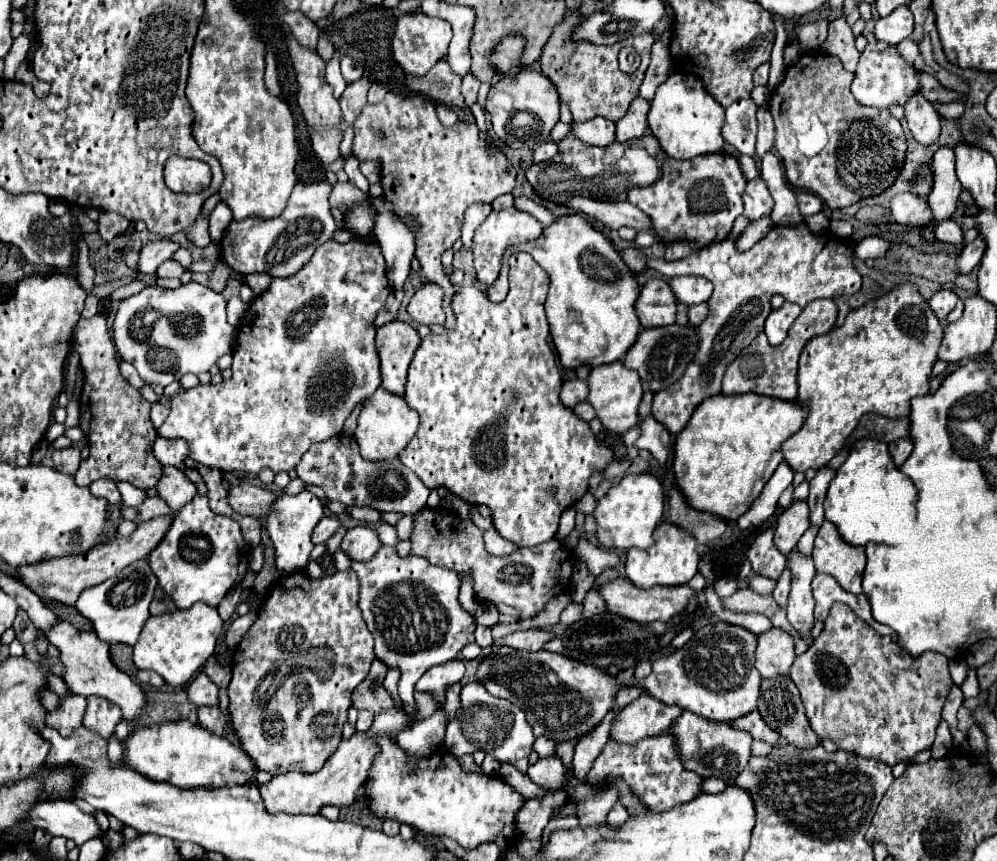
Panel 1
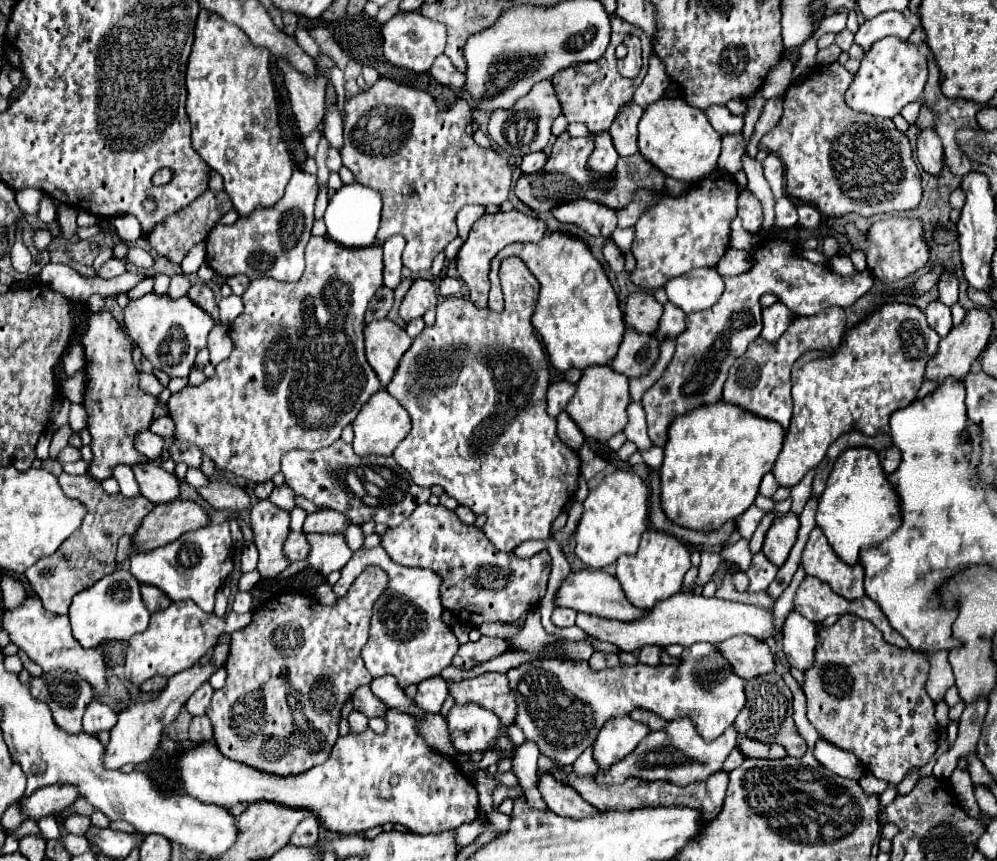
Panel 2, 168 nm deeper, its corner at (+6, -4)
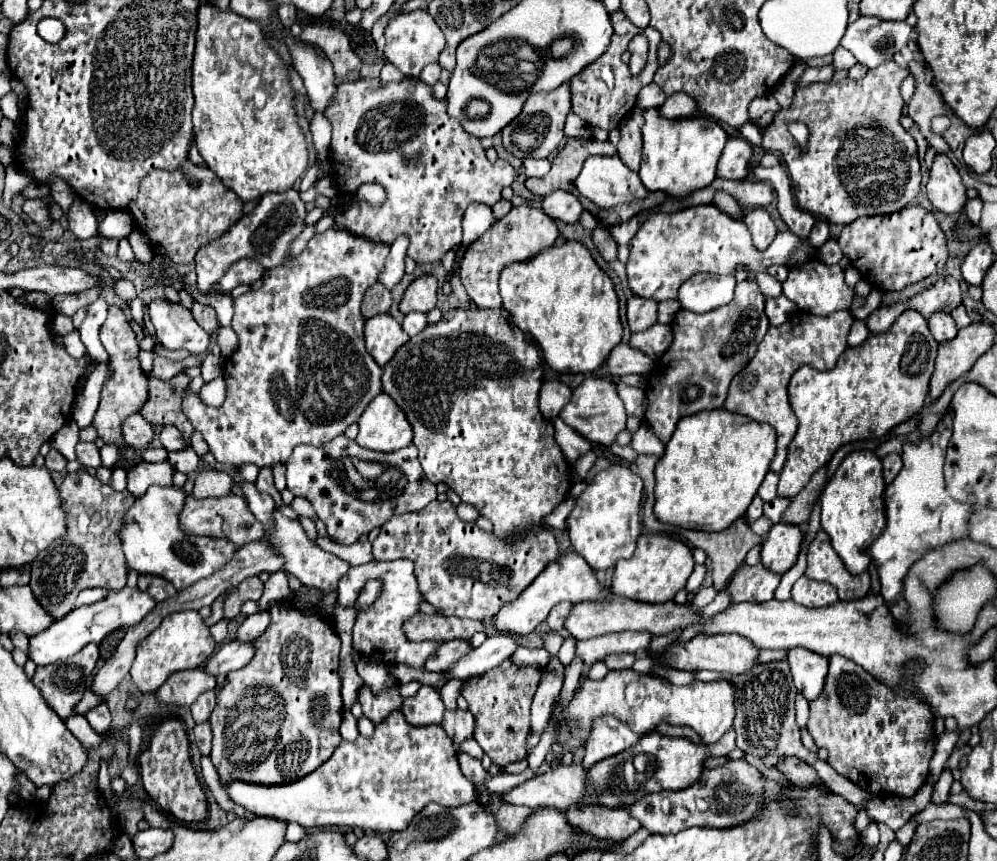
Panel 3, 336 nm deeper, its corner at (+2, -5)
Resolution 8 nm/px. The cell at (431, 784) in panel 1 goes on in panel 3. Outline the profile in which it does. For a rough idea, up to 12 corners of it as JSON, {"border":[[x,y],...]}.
{"border":[[399,710],[293,786],[233,802],[305,828],[401,832],[475,800],[453,740]]}

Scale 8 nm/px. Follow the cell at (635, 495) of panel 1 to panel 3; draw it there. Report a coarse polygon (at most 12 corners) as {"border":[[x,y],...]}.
{"border":[[611,464],[575,500],[569,540],[595,572],[633,556],[641,478]]}

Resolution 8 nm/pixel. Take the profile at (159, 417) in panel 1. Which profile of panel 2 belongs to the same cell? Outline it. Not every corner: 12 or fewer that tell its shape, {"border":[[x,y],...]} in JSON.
{"border":[[161,415],[149,429],[169,439],[173,433],[173,421],[169,415]]}

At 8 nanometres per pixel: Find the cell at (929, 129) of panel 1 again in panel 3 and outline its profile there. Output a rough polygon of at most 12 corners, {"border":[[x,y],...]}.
{"border":[[935,156],[927,182],[931,204],[961,212],[967,190],[953,162]]}

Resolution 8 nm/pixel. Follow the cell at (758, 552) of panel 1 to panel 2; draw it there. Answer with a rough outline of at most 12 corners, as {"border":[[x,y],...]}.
{"border":[[763,551],[753,555],[747,575],[749,591],[765,591],[777,567]]}

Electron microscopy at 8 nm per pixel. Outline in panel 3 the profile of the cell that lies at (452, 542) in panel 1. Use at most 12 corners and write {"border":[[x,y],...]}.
{"border":[[449,500],[381,526],[439,614],[489,620],[549,562],[539,526],[505,544]]}

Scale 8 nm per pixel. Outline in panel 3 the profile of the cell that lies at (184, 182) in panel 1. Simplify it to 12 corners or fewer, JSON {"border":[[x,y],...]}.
{"border":[[201,164],[151,170],[129,202],[155,254],[189,264],[243,216]]}

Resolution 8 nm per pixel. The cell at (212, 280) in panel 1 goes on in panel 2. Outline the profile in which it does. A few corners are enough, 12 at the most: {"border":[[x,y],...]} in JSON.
{"border":[[203,283],[189,289],[197,305],[207,313],[217,305],[213,291]]}

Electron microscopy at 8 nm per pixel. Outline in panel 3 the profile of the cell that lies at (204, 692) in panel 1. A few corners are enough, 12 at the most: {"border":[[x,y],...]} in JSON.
{"border":[[215,692],[201,694],[191,704],[193,720],[207,722],[215,708]]}

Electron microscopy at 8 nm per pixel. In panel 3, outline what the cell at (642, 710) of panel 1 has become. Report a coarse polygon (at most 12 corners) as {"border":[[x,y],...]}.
{"border":[[597,718],[585,740],[583,766],[593,766],[639,740],[617,718]]}

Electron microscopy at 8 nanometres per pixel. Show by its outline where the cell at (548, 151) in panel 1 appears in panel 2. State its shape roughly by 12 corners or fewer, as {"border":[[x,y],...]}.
{"border":[[543,151],[529,153],[521,161],[523,173],[539,173],[547,163]]}

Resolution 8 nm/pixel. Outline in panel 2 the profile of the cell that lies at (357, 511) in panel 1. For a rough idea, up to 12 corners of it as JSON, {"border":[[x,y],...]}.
{"border":[[331,509],[307,515],[307,533],[345,531],[351,521]]}

